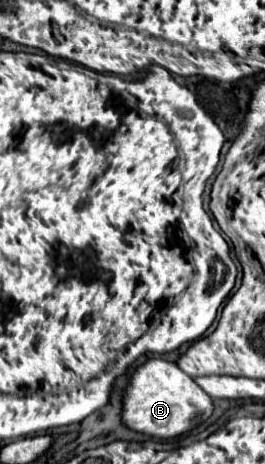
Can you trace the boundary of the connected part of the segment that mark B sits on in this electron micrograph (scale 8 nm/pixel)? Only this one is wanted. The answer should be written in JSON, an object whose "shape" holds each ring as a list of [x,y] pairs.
{"shape":[[[153,357],[139,365],[133,375],[129,375],[125,391],[123,391],[123,413],[121,421],[131,431],[157,437],[171,439],[191,431],[191,427],[207,421],[213,413],[211,397],[201,391],[201,387],[183,373],[175,363]]]}

